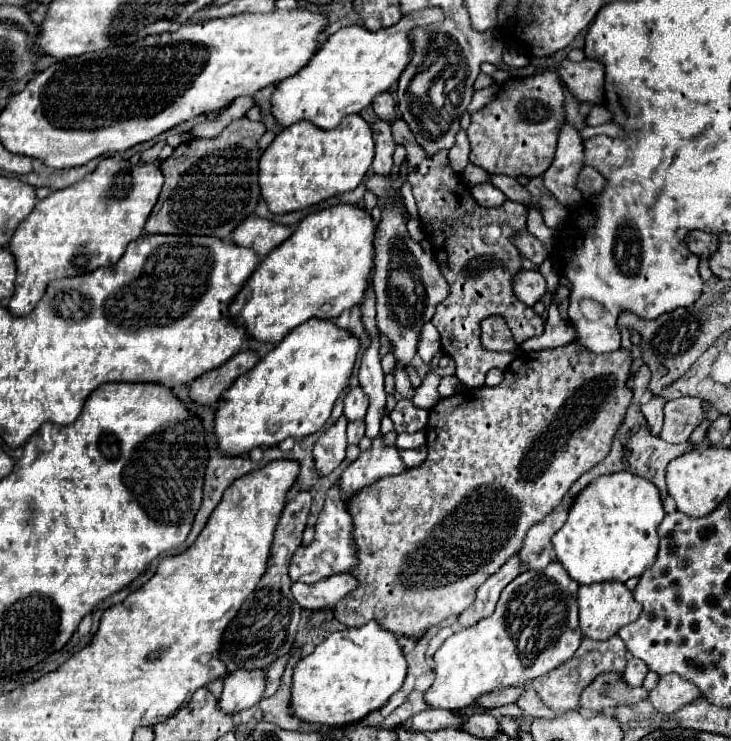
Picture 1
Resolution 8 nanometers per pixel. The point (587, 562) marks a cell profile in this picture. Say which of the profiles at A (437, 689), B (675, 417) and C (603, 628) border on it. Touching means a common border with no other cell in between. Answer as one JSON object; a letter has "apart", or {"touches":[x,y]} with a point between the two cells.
{"A":{"touches":[566,571]},"B":"apart","C":{"touches":[602,582]}}

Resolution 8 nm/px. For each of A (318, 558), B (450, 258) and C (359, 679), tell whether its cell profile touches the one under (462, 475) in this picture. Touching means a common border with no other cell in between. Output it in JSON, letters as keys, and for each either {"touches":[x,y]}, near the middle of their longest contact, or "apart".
{"A":{"touches":[352,537]},"B":{"touches":[475,387]},"C":{"touches":[378,623]}}

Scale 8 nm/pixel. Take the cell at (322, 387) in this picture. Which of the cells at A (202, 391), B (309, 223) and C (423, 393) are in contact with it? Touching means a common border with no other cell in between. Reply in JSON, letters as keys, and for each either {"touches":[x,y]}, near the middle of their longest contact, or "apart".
{"A":{"touches":[235,381]},"B":{"touches":[300,324]},"C":"apart"}

